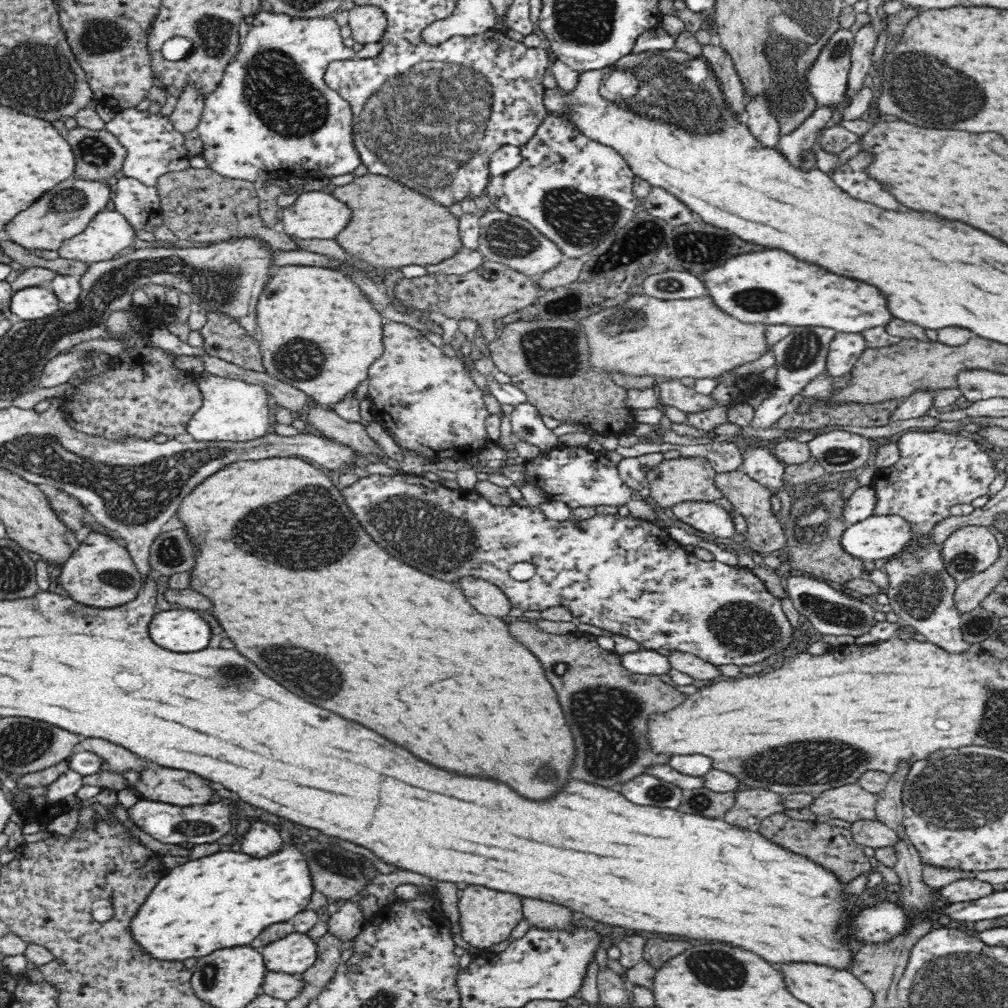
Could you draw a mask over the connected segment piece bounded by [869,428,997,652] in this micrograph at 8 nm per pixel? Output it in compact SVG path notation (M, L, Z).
M935 428L925 431L907 431L901 433L895 442L899 450L898 462L886 468L879 468L874 473L871 486L875 492L875 505L872 515L894 515L906 521L909 526L910 538L908 544L891 557L885 559L881 571L886 574L888 588L883 590L888 596L888 602L892 611L895 612L902 625L913 626L920 634L926 636L928 642L934 643L948 652L960 652L966 649L977 649L962 638L960 630L961 614L958 612L954 600L956 579L946 570L946 563L942 557L943 546L933 540L930 532L936 528L938 522L950 518L952 506L956 504L970 504L978 496L988 494L988 486L997 477L994 463L990 461L990 452L983 450L972 439L959 433Z

